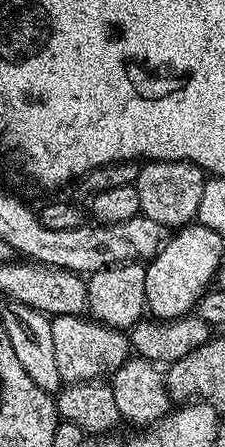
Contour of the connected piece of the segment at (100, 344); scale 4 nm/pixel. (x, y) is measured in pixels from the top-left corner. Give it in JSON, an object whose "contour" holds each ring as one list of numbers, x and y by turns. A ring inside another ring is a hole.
{"contour":[[55,316,51,319,55,361,62,383,96,382,108,379,131,357,129,336,114,326,104,326,88,316]]}

